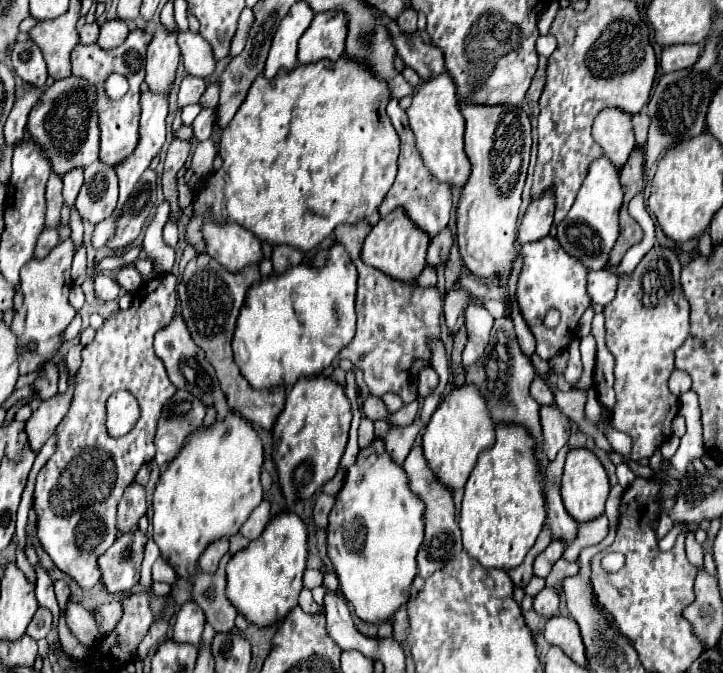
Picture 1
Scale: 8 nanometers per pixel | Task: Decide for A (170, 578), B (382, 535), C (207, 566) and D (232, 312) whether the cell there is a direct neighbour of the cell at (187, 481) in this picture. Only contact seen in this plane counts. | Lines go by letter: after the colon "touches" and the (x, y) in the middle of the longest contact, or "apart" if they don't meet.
A: touches (169, 565)
B: apart
C: touches (207, 547)
D: touches (243, 416)

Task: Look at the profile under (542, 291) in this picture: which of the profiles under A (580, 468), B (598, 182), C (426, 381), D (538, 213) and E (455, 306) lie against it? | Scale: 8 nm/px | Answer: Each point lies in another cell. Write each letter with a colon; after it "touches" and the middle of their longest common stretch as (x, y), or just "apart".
A: apart
B: touches (571, 255)
C: apart
D: touches (534, 241)
E: apart

